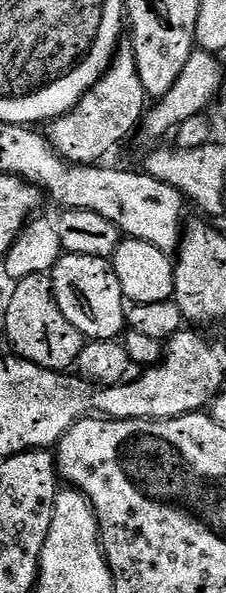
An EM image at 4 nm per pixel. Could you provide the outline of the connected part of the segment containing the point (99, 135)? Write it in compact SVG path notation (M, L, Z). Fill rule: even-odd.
M119 45L98 83L67 114L61 114L49 123L50 144L55 152L73 165L93 166L101 163L105 154L112 153L133 130L139 129L148 109L146 98L148 92L136 68L133 45Z

